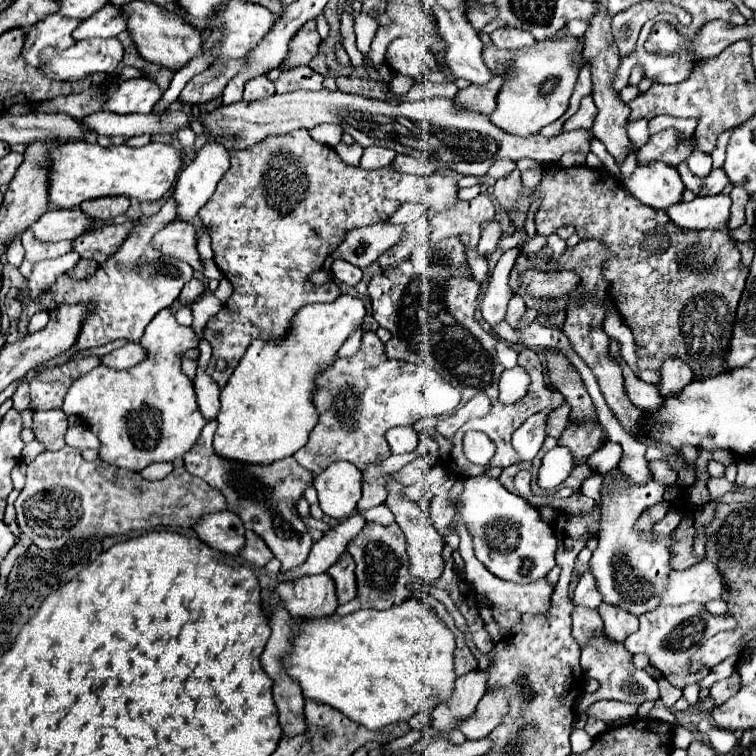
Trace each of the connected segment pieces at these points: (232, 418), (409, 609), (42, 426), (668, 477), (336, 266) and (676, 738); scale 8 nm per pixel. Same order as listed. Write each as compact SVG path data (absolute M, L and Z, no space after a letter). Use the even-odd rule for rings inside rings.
M339 295L333 303L309 303L301 307L291 319L283 337L273 341L255 339L255 343L249 345L245 357L235 367L227 385L221 389L221 411L217 417L219 427L213 439L215 453L245 463L271 463L299 451L307 443L311 429L319 421L319 411L313 403L317 391L315 381L335 363L337 351L347 341L347 337L361 327L363 317L365 307L357 297Z
M409 599L385 611L361 609L345 617L333 615L313 621L293 621L293 631L293 651L285 659L285 667L287 673L301 683L303 695L343 711L343 715L367 729L409 721L423 709L425 699L435 697L439 703L445 703L455 691L455 637L437 613L427 609L419 599Z
M61 409L33 413L33 431L35 439L45 445L45 451L59 451L65 447L67 415Z
M663 460L649 461L649 470L653 479L663 485L665 484L664 486L674 485L678 478L678 473L669 468Z
M341 259L333 261L331 271L333 271L333 275L335 275L337 281L341 281L341 283L345 283L345 285L349 285L349 287L357 285L357 283L361 281L361 275L363 275L359 267L355 267L355 265L347 263L347 261L341 261Z
M677 725L677 727L675 727L675 731L673 731L673 745L675 745L675 747L687 749L693 739L695 739L695 735L693 735L691 729L687 729L687 727L683 727L683 725Z

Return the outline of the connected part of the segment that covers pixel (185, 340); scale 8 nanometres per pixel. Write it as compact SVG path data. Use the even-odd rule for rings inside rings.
M165 307L163 311L159 311L159 315L155 315L155 319L147 325L147 331L139 343L145 347L145 359L141 363L125 371L115 371L99 365L87 375L83 375L75 385L71 385L63 401L63 411L67 415L77 415L85 419L89 429L99 437L101 459L115 467L133 469L133 471L141 471L151 463L175 461L183 457L195 445L201 429L207 423L199 411L193 381L181 371L181 353L191 347L197 347L197 337L189 327L183 327L175 321L173 307Z

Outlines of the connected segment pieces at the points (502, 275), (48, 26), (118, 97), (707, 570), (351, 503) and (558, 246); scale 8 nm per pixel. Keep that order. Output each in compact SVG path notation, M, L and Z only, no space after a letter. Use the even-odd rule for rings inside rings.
M509 249L501 255L499 263L495 265L491 277L489 277L489 287L483 295L481 301L481 311L483 311L483 319L495 327L497 323L505 321L505 313L507 313L507 303L513 297L513 291L509 287L509 271L515 265L515 259L519 255L519 249Z
M51 13L45 19L41 19L37 25L33 25L27 31L25 47L23 47L25 61L29 65L39 67L43 63L41 51L45 47L53 47L53 49L59 49L59 51L69 49L75 43L71 33L79 27L79 23L83 23L83 19L65 17L61 13Z
M147 77L127 79L113 89L113 95L109 95L103 109L123 115L149 113L153 105L161 99L161 95L163 95L161 87Z
M709 559L685 569L685 571L671 571L667 591L663 593L663 605L683 605L683 603L707 603L713 599L725 601L725 579L719 567Z
M335 461L313 481L319 505L333 519L347 519L361 499L361 471L353 463Z
M555 233L547 237L547 244L553 249L552 259L554 261L556 261L567 248L566 241Z

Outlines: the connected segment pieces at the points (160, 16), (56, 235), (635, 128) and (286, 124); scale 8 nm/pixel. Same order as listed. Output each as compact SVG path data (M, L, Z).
M135 1L129 5L123 5L123 13L129 17L127 29L131 31L135 45L139 47L139 53L147 61L167 67L171 71L179 71L193 57L203 53L201 31L191 27L183 17L177 17L177 15L171 15L171 13L159 9L153 1Z
M49 209L31 227L35 239L39 241L63 241L75 239L83 231L91 229L93 221L83 215L81 209Z
M629 121L629 123L627 123L627 133L629 133L631 143L633 143L637 149L643 147L643 145L649 141L649 137L651 137L649 127L647 127L647 121Z
M323 89L323 91L293 91L293 93L283 93L283 95L275 93L271 97L263 97L263 99L251 101L251 103L239 101L239 103L215 109L211 115L207 115L205 123L207 123L211 135L219 135L219 143L225 145L225 149L251 147L267 135L283 135L287 131L301 129L301 127L309 129L319 123L339 123L339 127L345 133L349 133L351 137L355 137L355 141L363 147L371 147L371 145L387 147L387 149L393 149L397 155L431 159L431 163L437 163L439 169L451 169L461 175L473 175L473 177L485 175L489 171L489 167L497 161L497 157L511 159L511 161L529 157L539 163L543 163L543 161L557 163L561 159L561 155L567 151L589 153L589 139L593 137L589 131L569 131L569 133L563 133L563 135L557 135L551 139L545 139L539 133L529 135L529 137L519 137L519 135L511 135L511 133L499 129L497 125L493 125L487 115L459 107L453 99L435 97L435 99L427 99L427 101L393 105L393 103L381 101L381 99L367 99L363 95L353 95L353 93L343 93L343 91L327 91L327 89Z

